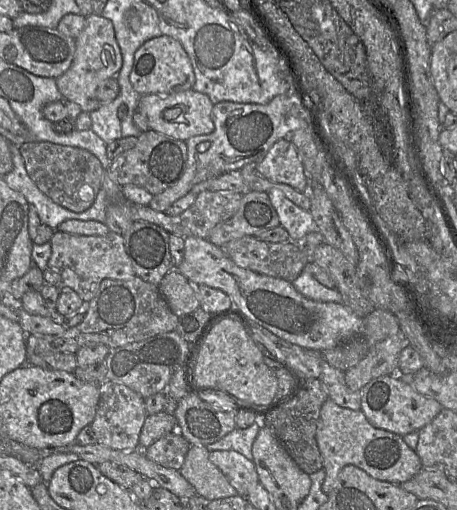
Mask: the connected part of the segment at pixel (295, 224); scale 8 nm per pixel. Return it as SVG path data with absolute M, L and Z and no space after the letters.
M270 189L267 195L277 211L280 225L289 233L289 241L298 243L308 233L319 231L309 211L305 211L278 189Z

